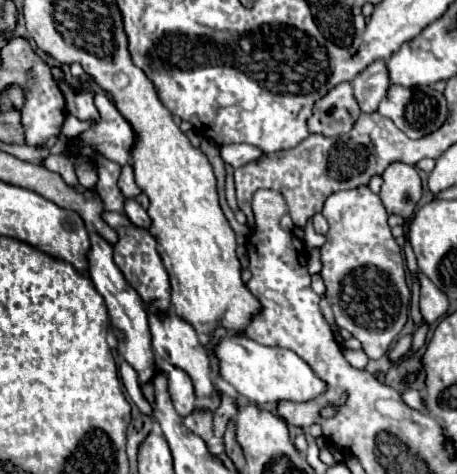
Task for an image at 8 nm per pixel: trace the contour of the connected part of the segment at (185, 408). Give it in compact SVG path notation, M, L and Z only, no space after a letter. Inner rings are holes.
M170 368L167 373L168 392L176 412L184 418L194 410L194 388L190 376L180 368Z

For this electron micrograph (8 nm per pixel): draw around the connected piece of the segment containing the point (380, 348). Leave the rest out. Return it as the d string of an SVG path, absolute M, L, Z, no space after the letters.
M358 186L354 190L334 192L326 200L322 216L330 222L326 244L320 248L326 300L332 306L336 324L362 342L368 358L380 358L404 328L410 306L404 258L392 238L386 208L380 196L368 186Z

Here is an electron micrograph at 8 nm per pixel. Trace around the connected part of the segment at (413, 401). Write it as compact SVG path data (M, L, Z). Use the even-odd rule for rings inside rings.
M412 388L404 390L404 392L402 392L402 400L404 400L410 408L414 408L414 410L424 410L424 402L422 402L422 396L420 396L418 390L412 390Z

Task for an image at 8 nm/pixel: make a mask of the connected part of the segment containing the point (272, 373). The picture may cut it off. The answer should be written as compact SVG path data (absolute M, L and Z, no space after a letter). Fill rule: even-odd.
M228 334L216 346L212 346L212 350L220 362L220 378L232 384L238 394L246 396L254 404L280 400L306 402L326 390L326 384L292 350L262 346L244 334Z

